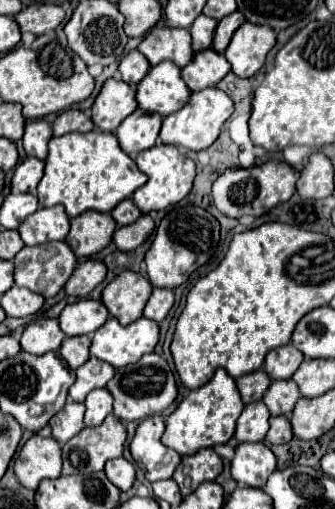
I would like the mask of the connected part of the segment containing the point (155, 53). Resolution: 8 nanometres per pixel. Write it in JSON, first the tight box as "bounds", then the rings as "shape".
{"bounds":[138,28,192,66],"shape":[[[152,28],[146,38],[140,42],[138,50],[148,58],[152,66],[160,64],[162,60],[172,60],[176,66],[184,66],[192,60],[192,38],[186,28]]]}

